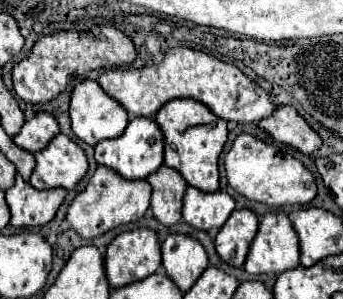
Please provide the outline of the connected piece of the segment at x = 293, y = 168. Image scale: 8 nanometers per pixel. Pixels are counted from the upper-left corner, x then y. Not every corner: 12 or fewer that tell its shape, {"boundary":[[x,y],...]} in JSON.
{"boundary":[[251,135],[225,155],[229,185],[269,207],[309,205],[313,175]]}

